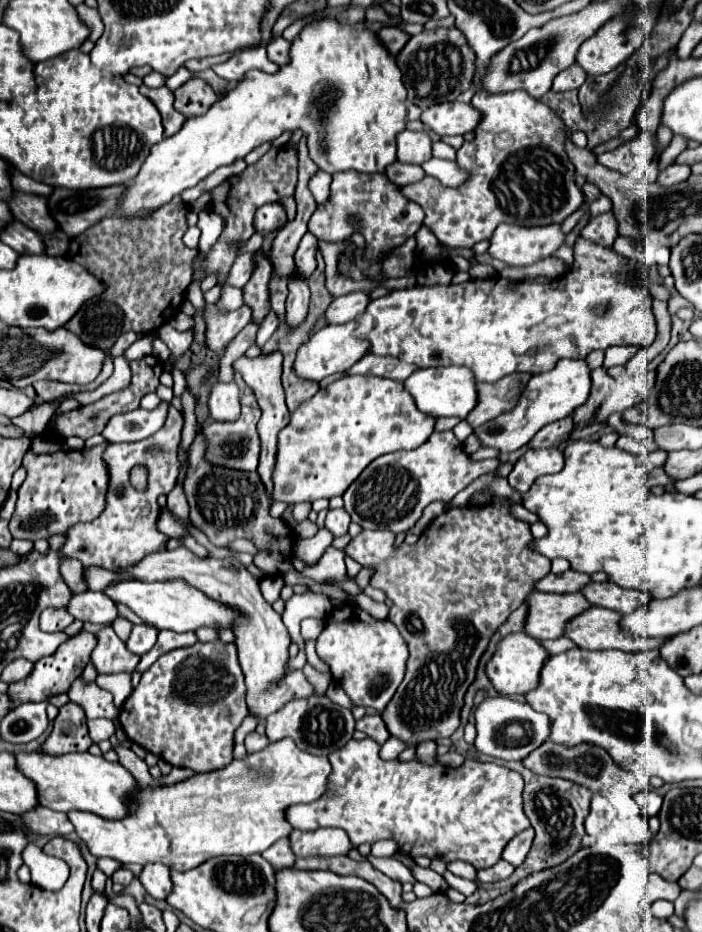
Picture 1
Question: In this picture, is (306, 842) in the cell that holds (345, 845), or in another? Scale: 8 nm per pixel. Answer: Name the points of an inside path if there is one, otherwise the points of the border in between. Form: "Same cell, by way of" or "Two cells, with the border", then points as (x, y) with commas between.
Same cell, by way of (326, 839)

